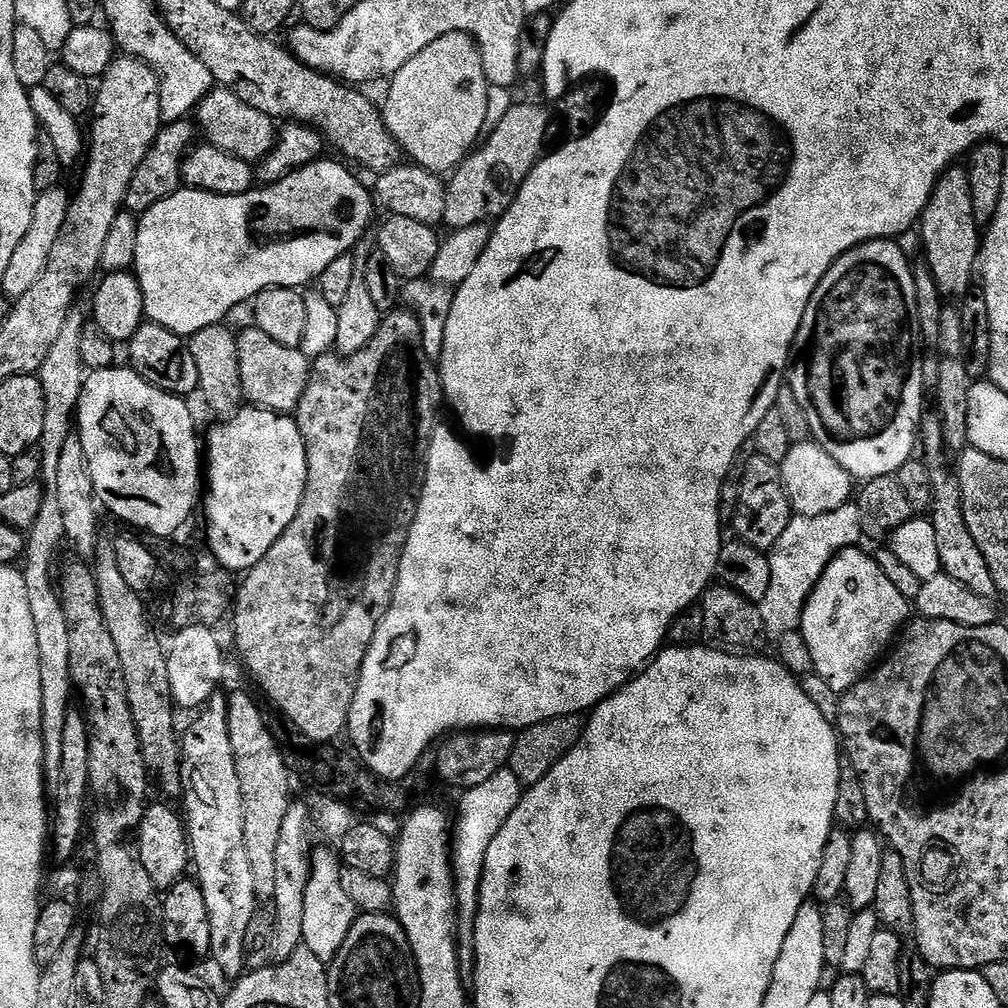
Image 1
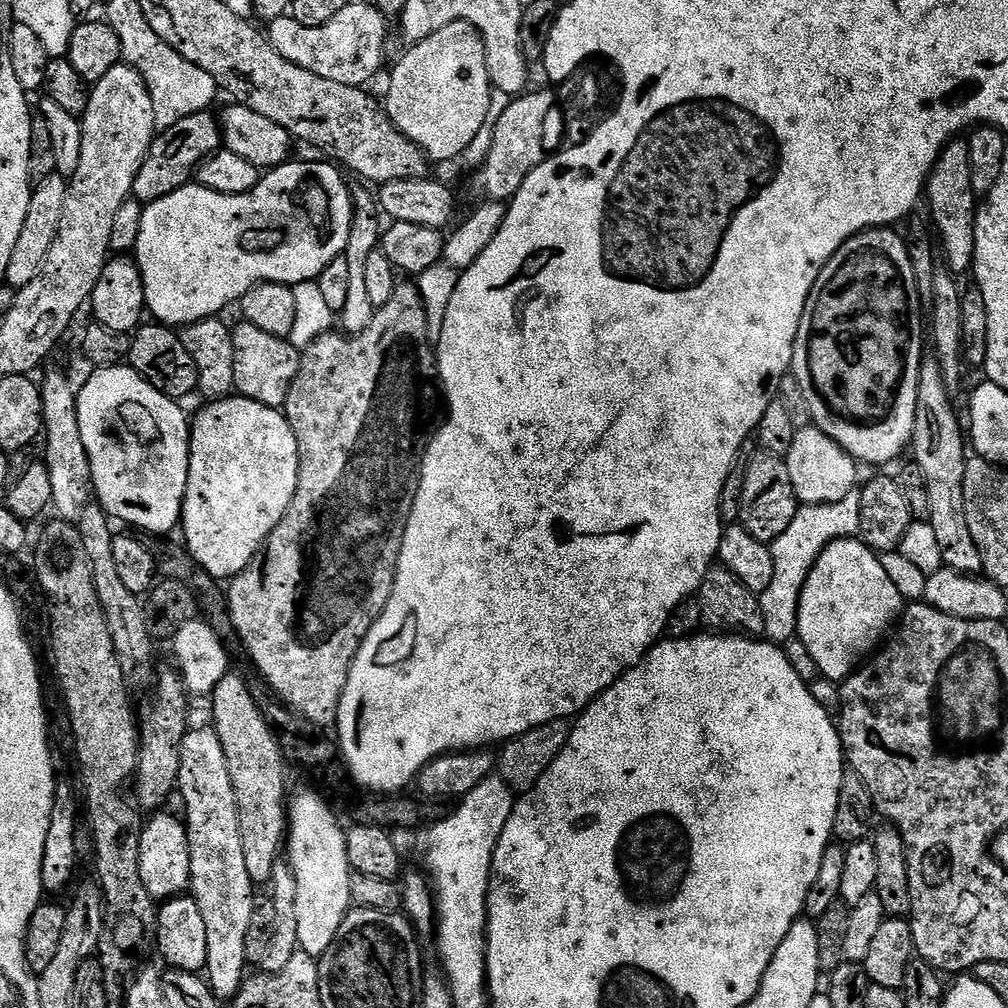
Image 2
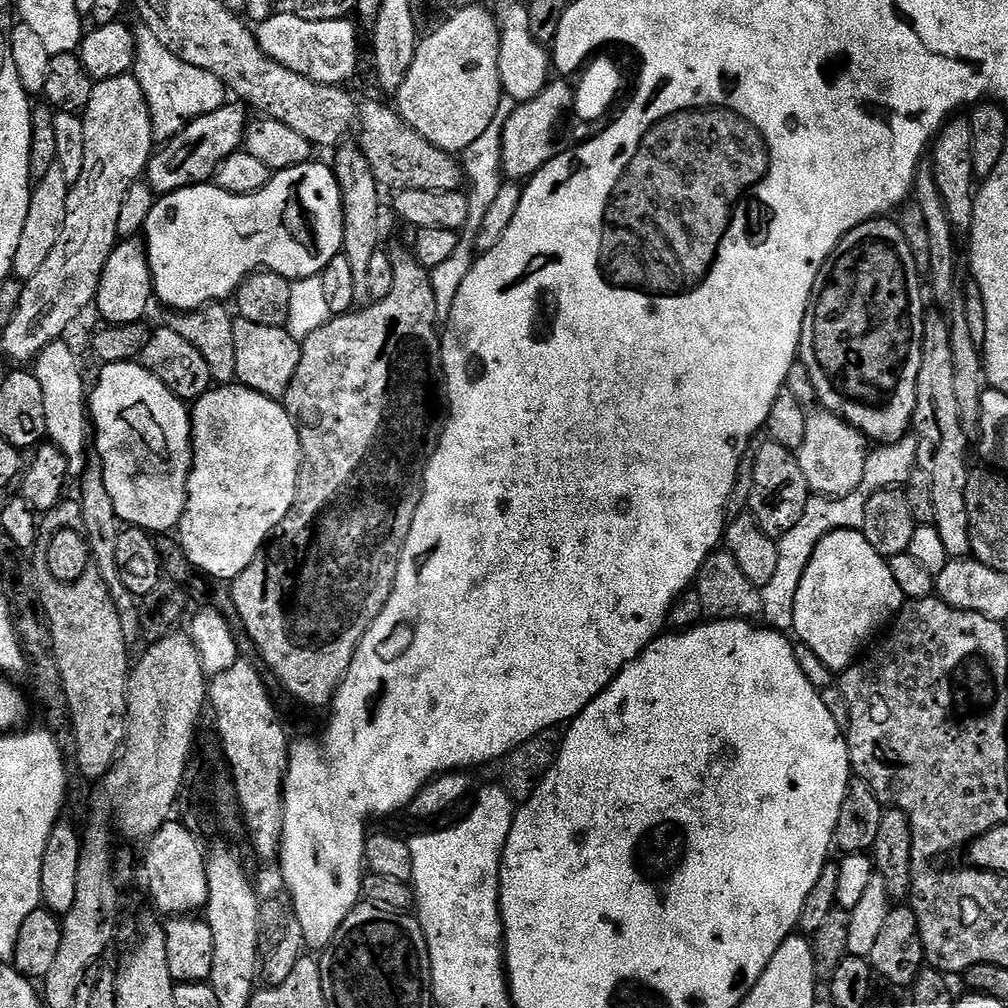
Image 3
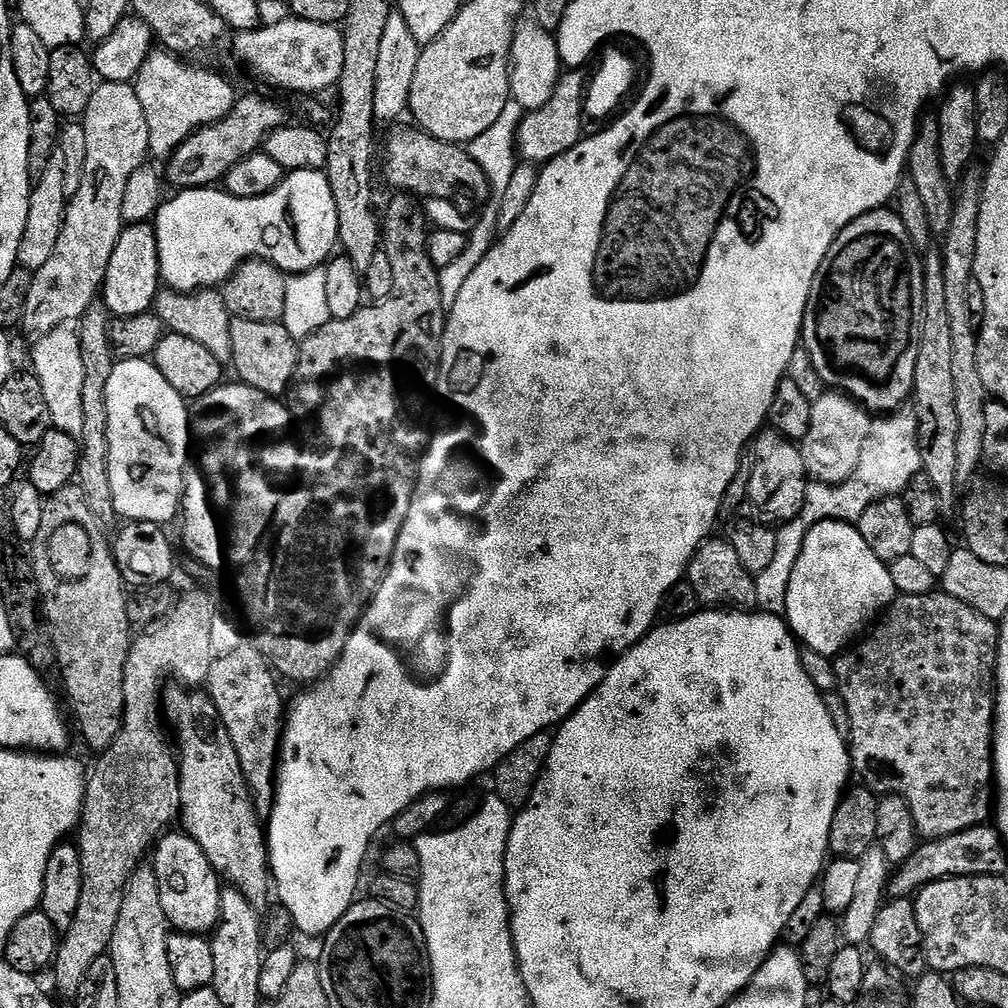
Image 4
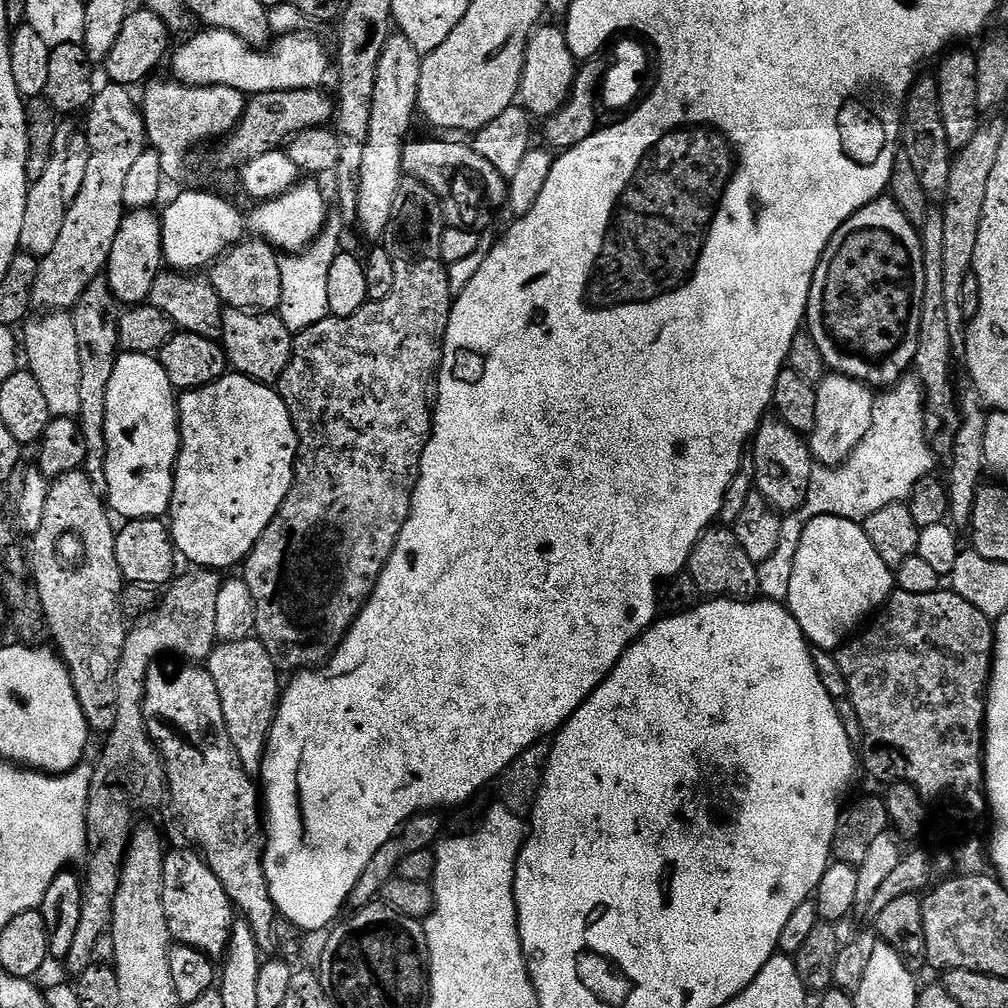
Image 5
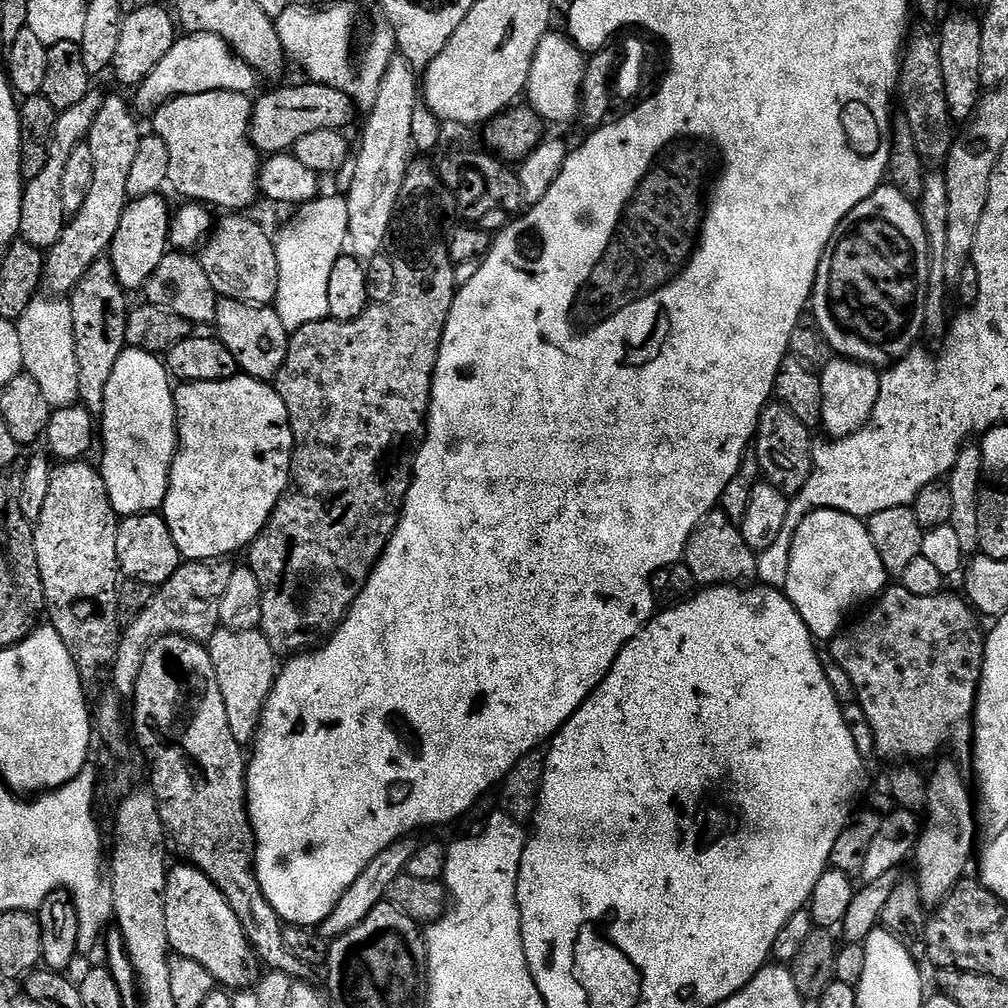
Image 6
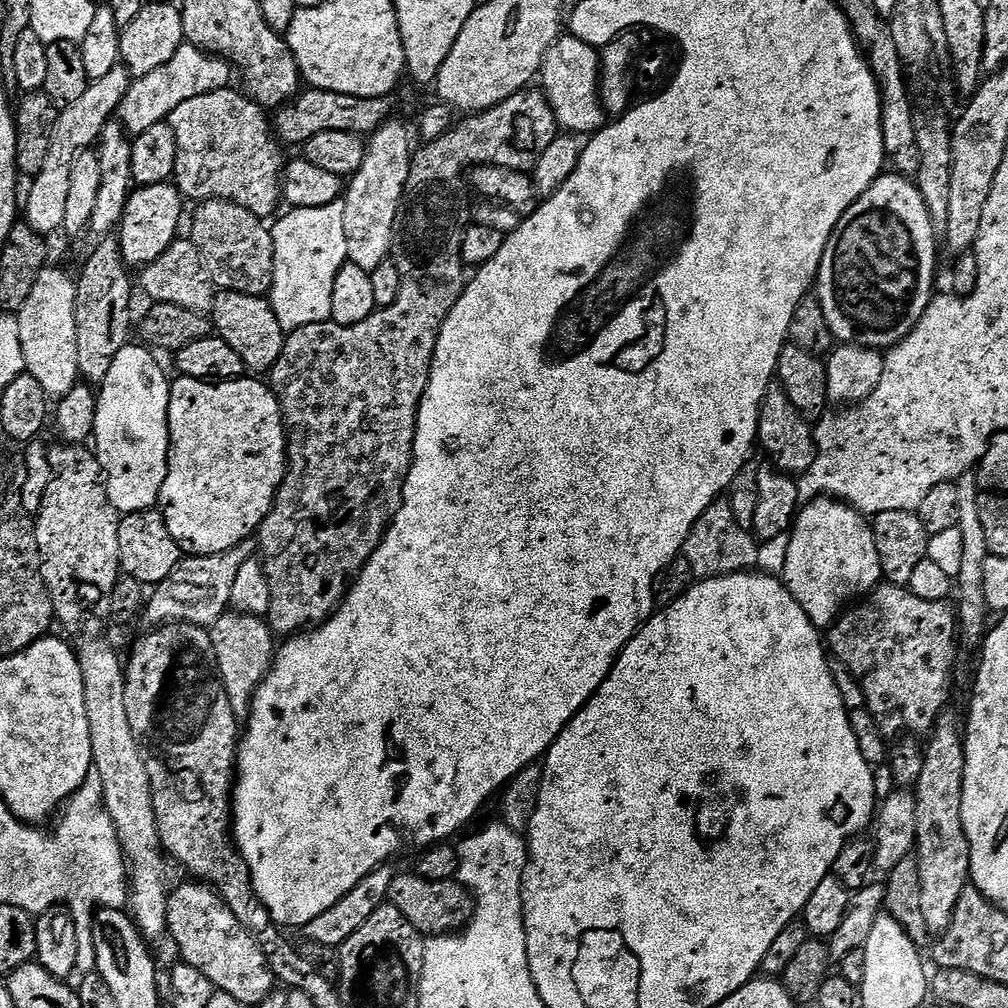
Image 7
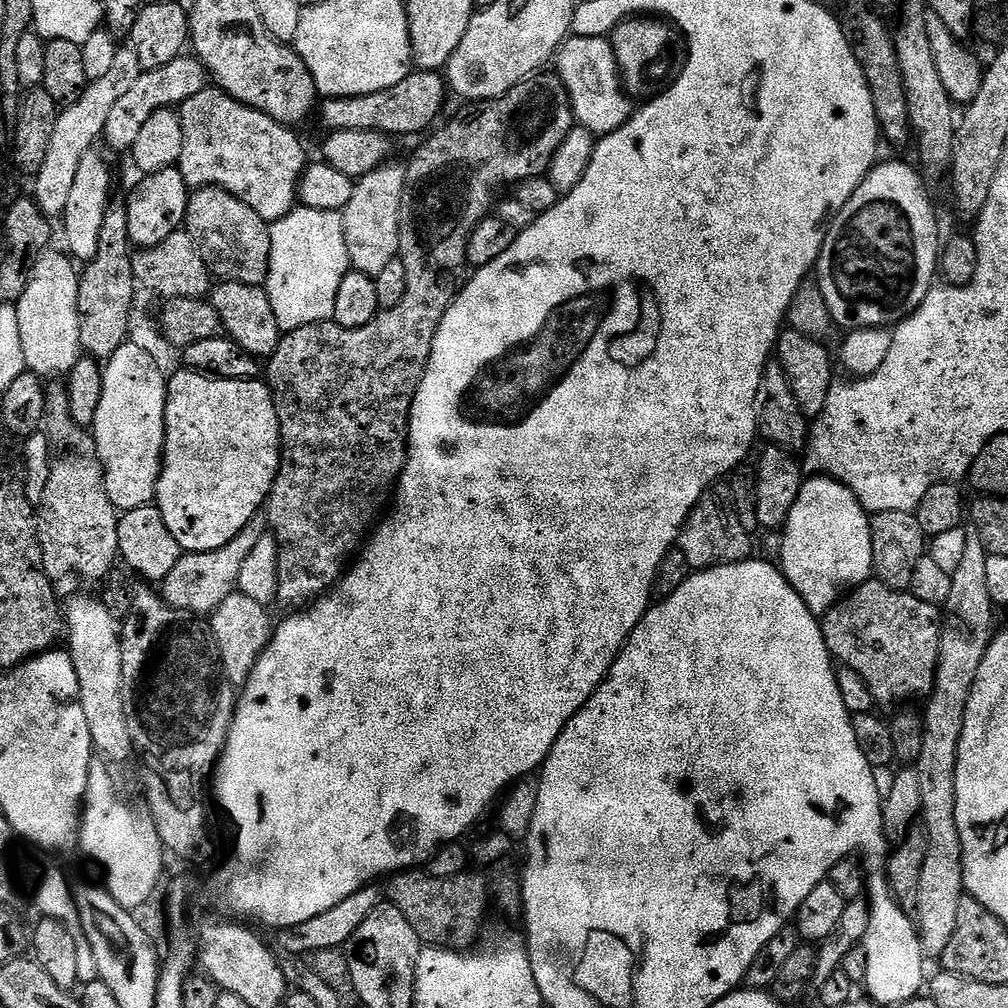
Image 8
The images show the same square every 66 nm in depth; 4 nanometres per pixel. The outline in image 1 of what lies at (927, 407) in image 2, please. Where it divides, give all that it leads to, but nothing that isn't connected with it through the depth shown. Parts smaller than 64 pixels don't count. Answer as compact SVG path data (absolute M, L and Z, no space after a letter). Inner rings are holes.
M925 414L920 417L920 435L918 437L919 447L924 448L923 455L926 457L926 463L932 469L932 506L930 509L930 519L934 526L934 535L938 541L938 558L940 559L941 573L954 582L962 582L966 590L974 590L974 594L987 596L989 598L997 595L994 586L994 578L990 578L990 566L986 566L986 558L982 558L982 550L978 550L978 542L974 542L974 534L970 534L970 526L966 526L966 514L962 510L962 494L960 493L960 482L955 479L951 471L944 469L944 460L940 455L945 455L944 435L942 434L942 422L939 415Z

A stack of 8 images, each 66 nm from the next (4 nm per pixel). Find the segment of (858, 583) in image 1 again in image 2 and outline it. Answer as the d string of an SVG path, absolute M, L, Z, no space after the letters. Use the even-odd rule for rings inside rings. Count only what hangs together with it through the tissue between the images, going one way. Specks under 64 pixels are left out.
M863 539L835 540L822 550L806 578L796 631L806 650L810 650L810 658L818 662L821 677L843 682L881 647L905 608L902 594L882 570L879 555Z

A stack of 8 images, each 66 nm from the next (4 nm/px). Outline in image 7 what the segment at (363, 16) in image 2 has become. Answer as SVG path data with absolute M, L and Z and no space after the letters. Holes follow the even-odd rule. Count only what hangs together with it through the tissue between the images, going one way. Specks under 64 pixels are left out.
M184 43L166 62L166 66L158 66L151 74L137 76L132 85L126 90L126 98L122 98L118 119L128 131L129 136L135 138L142 134L142 130L150 130L150 126L165 123L168 116L182 102L190 102L190 98L198 98L198 94L210 94L214 90L229 87L234 80L234 69L223 56L206 52L197 48L195 44Z

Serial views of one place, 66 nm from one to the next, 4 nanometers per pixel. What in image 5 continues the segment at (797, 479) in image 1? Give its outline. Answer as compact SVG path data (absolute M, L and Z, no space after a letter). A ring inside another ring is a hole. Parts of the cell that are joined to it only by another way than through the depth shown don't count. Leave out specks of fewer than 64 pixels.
M835 374L825 375L824 380L815 385L815 390L816 417L814 418L814 430L810 433L812 459L817 465L835 468L844 463L844 459L856 449L858 442L862 442L862 438L866 438L866 430L870 430L870 422L874 418L876 396L868 385L849 376Z

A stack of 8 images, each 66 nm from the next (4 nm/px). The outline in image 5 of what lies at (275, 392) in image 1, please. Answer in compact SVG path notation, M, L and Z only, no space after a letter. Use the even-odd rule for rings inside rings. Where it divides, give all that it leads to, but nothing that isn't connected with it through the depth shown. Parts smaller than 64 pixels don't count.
M225 307L220 340L228 354L229 365L241 376L248 376L261 384L275 385L288 368L293 339L294 333L280 321L279 315Z

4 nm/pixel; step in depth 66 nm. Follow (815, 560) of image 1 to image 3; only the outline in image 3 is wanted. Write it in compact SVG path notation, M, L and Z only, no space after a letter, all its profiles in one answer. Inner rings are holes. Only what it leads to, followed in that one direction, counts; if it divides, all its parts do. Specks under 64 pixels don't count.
M908 434L895 442L884 442L873 447L868 454L866 470L860 485L850 494L845 496L818 496L813 495L808 501L806 510L802 518L798 518L794 530L789 530L778 542L778 566L774 570L774 575L770 577L770 582L760 589L762 594L762 620L769 628L776 629L777 632L787 633L794 622L794 598L798 590L798 582L802 582L802 574L822 538L827 532L837 532L838 530L863 529L864 511L866 502L875 492L882 488L907 485L910 474L917 467L916 462L916 438L915 435Z

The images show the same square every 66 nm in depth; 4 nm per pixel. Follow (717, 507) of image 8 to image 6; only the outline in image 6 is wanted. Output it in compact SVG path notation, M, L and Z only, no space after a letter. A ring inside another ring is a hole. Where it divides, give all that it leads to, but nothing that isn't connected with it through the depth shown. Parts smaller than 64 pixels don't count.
M713 510L690 534L683 563L688 565L690 574L694 574L697 585L740 586L756 580L756 558L757 553L746 546L737 521L722 511Z

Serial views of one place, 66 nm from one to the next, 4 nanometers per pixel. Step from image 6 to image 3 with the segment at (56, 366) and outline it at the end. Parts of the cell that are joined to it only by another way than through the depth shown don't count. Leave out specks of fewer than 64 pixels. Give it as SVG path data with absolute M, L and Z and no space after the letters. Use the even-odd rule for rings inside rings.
M63 339L55 340L40 352L34 361L34 375L42 386L42 402L46 402L47 439L66 454L69 477L78 478L90 459L90 416L86 411L86 384L84 388L80 364L71 346L64 343Z

